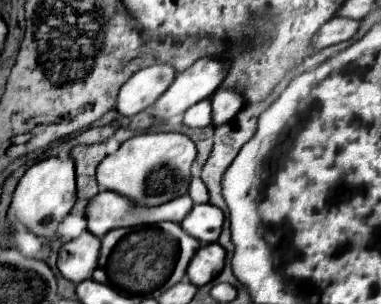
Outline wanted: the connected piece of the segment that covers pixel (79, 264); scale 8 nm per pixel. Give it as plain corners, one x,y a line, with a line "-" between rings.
84,232
76,240
66,242
58,254
58,270
70,282
82,282
92,278
96,260
100,254
100,238

